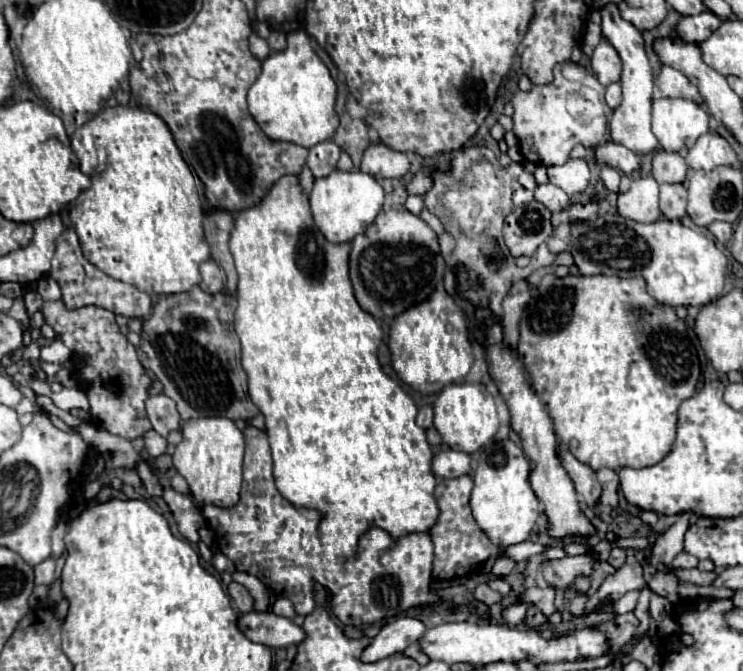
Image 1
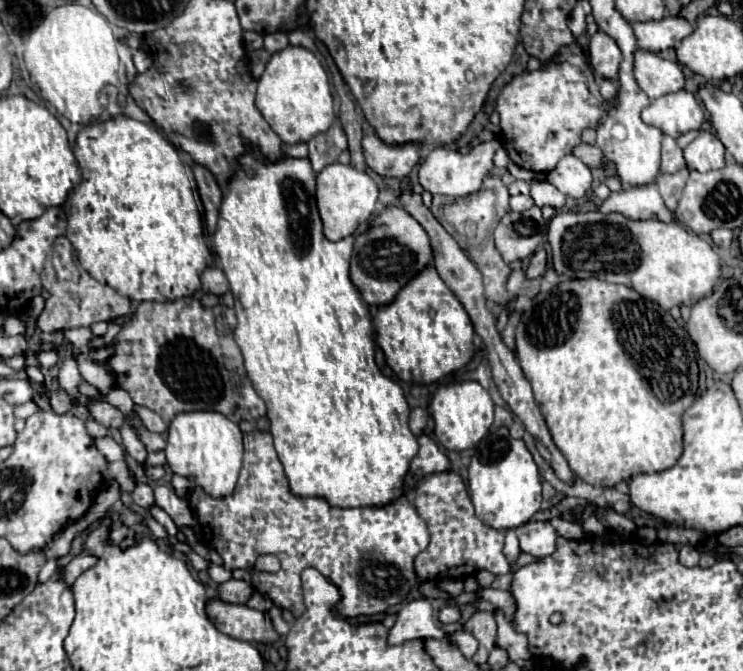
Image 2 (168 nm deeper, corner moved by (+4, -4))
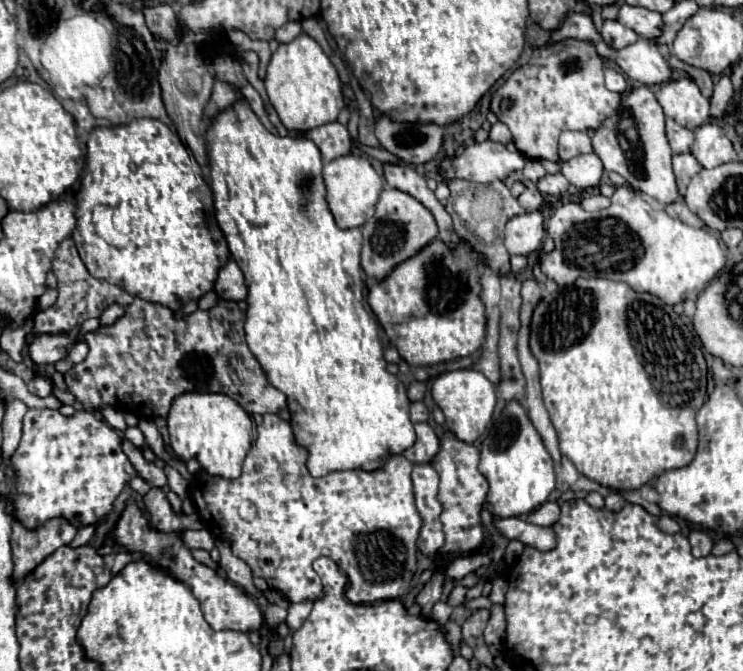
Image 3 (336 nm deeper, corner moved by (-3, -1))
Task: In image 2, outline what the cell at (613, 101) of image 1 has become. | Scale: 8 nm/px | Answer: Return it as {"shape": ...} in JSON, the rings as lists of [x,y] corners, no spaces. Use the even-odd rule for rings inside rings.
{"shape":[[[600,80],[600,94],[602,94],[602,98],[604,98],[606,102],[612,102],[614,96],[616,96],[616,92],[618,92],[618,88],[616,88],[614,82],[610,82],[610,80]]]}

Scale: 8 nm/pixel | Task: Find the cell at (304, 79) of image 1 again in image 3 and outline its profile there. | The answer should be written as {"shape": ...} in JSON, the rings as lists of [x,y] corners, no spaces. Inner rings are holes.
{"shape":[[[301,33],[291,43],[279,45],[279,49],[273,53],[267,67],[265,89],[283,125],[295,131],[309,131],[323,123],[337,121],[339,111],[345,107],[341,79],[335,65],[319,47],[319,43],[313,41],[307,33]]]}

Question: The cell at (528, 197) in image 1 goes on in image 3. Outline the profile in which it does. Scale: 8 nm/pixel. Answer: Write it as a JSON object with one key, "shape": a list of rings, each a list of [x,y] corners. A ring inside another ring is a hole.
{"shape":[[[533,187],[533,191],[525,191],[521,197],[519,197],[519,203],[521,203],[521,207],[525,209],[525,211],[535,211],[535,209],[539,209],[541,205],[543,205],[543,197],[541,197],[541,193],[537,193],[535,191],[537,187]]]}

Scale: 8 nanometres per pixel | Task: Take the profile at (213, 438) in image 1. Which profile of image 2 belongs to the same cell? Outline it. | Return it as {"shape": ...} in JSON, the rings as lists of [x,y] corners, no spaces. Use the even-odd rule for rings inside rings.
{"shape":[[[184,412],[168,428],[166,460],[174,474],[192,480],[212,498],[224,498],[234,492],[242,466],[242,432],[238,424],[218,412]]]}

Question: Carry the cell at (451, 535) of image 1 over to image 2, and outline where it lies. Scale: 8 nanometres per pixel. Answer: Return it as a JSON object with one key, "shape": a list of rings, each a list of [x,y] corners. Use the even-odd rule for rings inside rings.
{"shape":[[[456,472],[430,474],[418,482],[414,490],[414,506],[430,532],[428,548],[416,556],[416,574],[420,580],[466,580],[480,570],[488,570],[496,576],[510,570],[510,564],[502,552],[504,532],[484,526],[476,518],[468,488]]]}

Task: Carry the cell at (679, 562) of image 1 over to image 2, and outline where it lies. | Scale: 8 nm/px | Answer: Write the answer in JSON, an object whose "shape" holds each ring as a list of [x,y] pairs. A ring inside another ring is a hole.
{"shape":[[[680,546],[680,564],[682,566],[692,568],[698,564],[698,558],[700,558],[700,554],[696,552],[694,546]]]}

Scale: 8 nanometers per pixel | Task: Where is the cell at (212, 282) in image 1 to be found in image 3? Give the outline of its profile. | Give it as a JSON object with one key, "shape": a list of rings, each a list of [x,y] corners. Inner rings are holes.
{"shape":[[[233,259],[225,267],[221,267],[215,283],[215,293],[221,299],[231,299],[231,301],[243,301],[247,297],[247,285],[243,273]]]}

